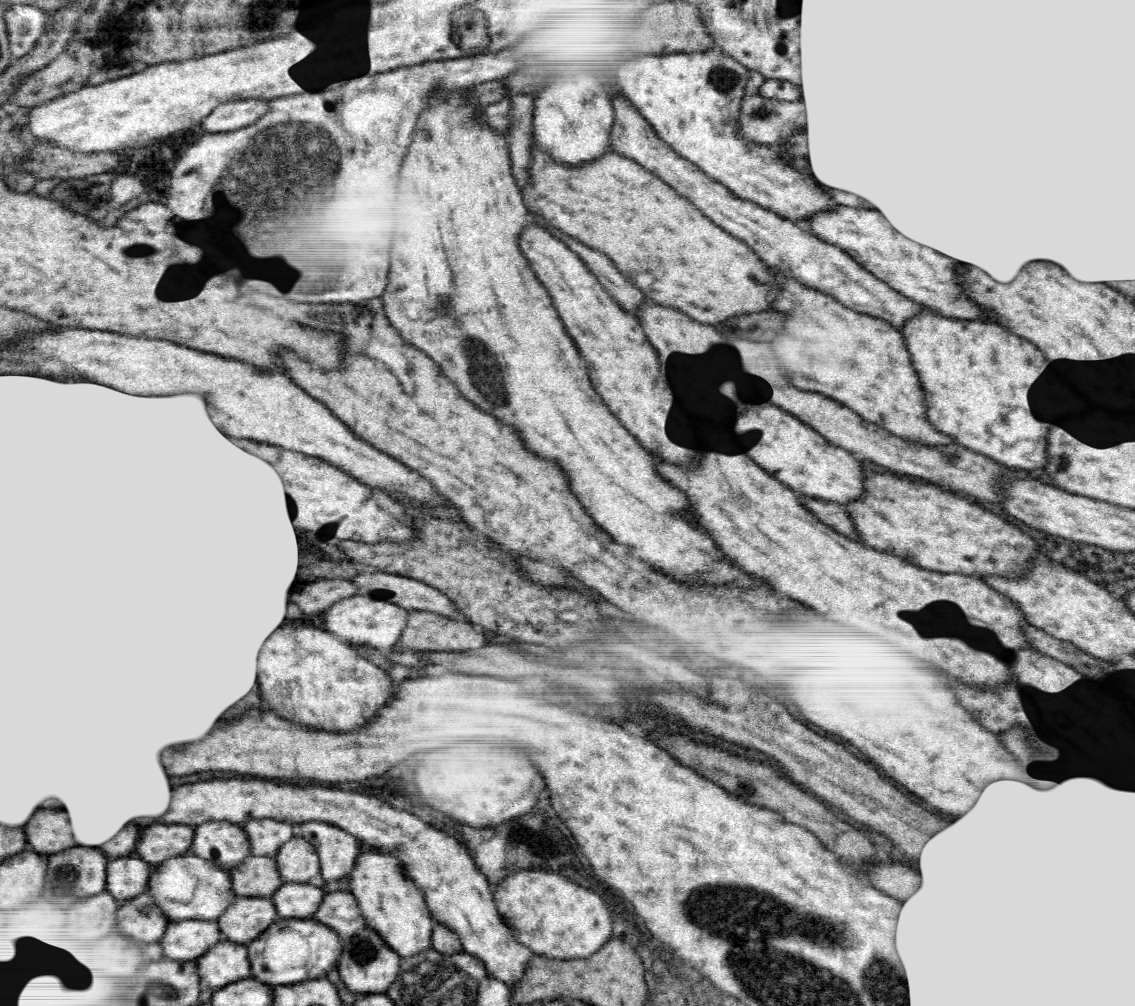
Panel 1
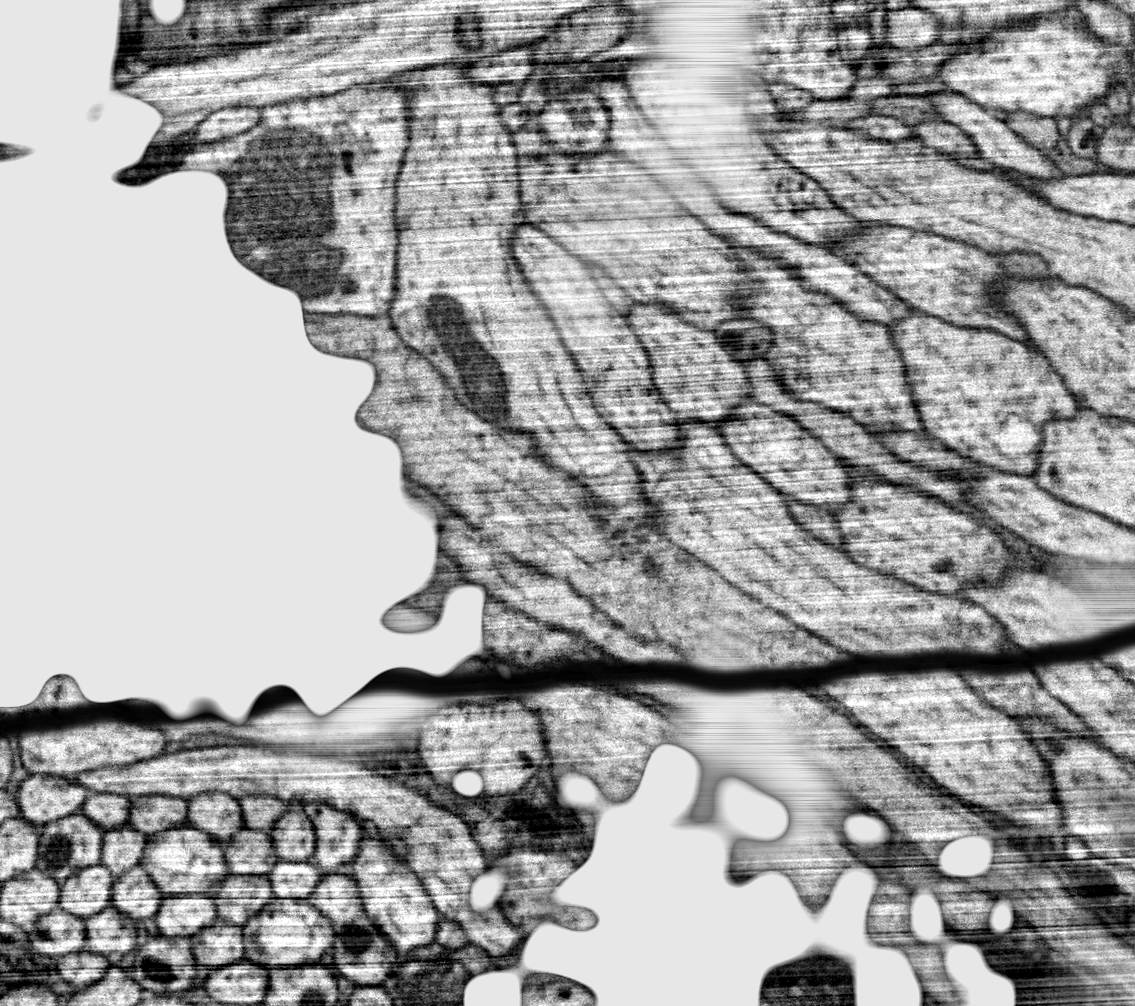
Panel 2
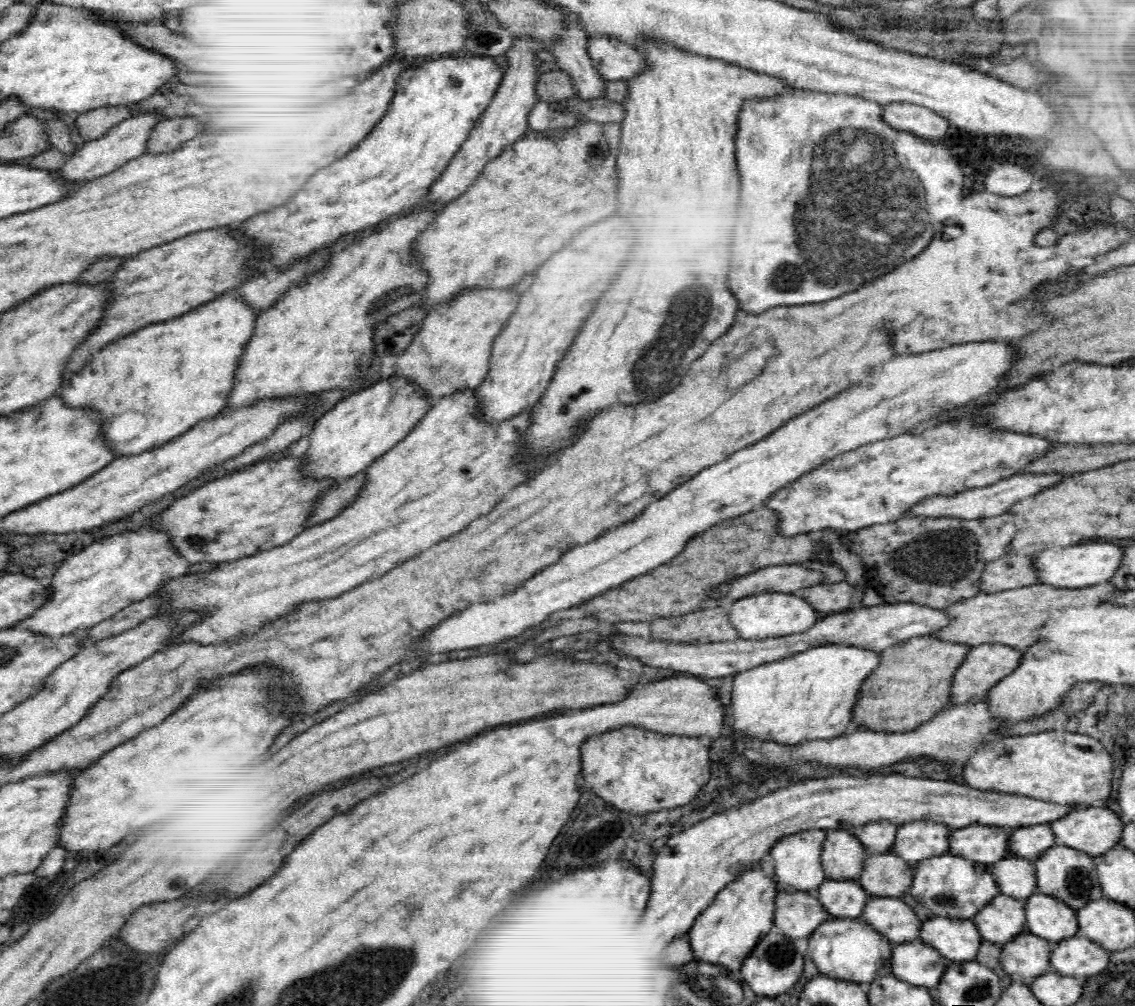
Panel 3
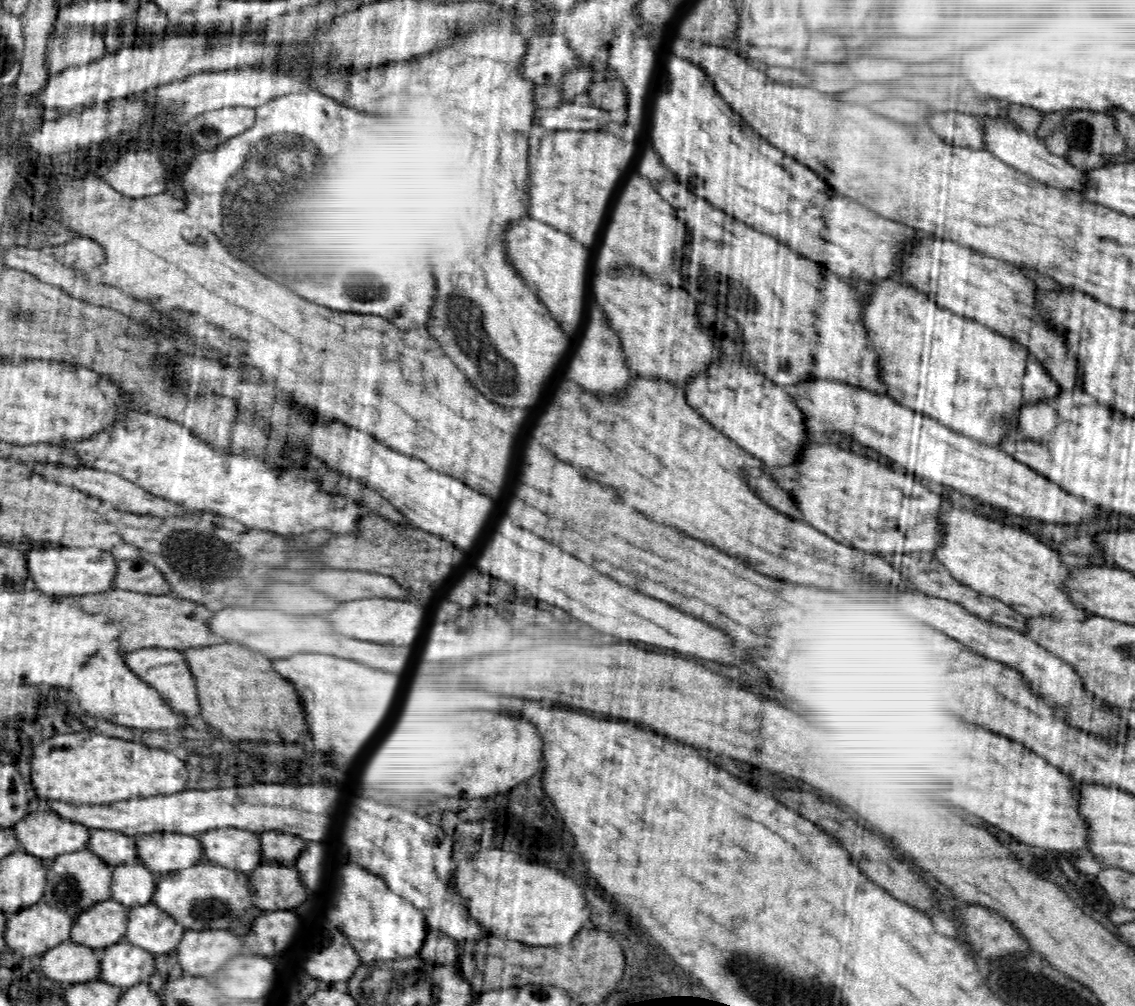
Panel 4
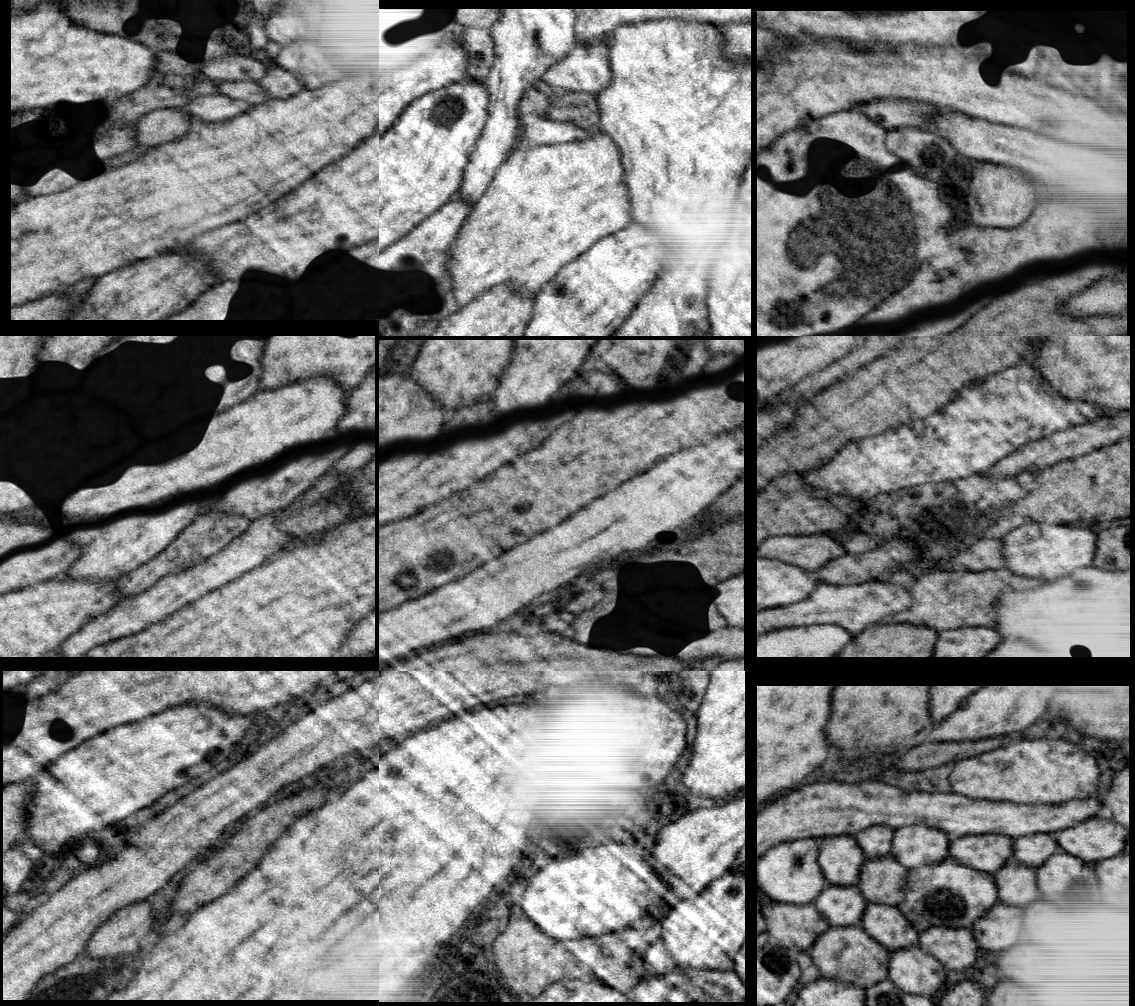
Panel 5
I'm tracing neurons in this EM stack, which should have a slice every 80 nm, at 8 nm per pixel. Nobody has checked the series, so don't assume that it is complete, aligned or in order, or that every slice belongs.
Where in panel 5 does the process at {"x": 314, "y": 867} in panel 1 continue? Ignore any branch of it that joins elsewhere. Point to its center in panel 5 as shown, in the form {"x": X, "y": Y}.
{"x": 838, "y": 858}

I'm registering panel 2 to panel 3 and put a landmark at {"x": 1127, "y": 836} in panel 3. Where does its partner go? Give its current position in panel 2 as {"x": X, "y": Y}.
{"x": 5, "y": 804}

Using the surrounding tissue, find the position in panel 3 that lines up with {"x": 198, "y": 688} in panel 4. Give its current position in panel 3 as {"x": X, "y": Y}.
{"x": 943, "y": 685}

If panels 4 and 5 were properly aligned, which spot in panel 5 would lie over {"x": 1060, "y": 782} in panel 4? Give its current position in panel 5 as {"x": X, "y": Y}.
{"x": 70, "y": 769}

